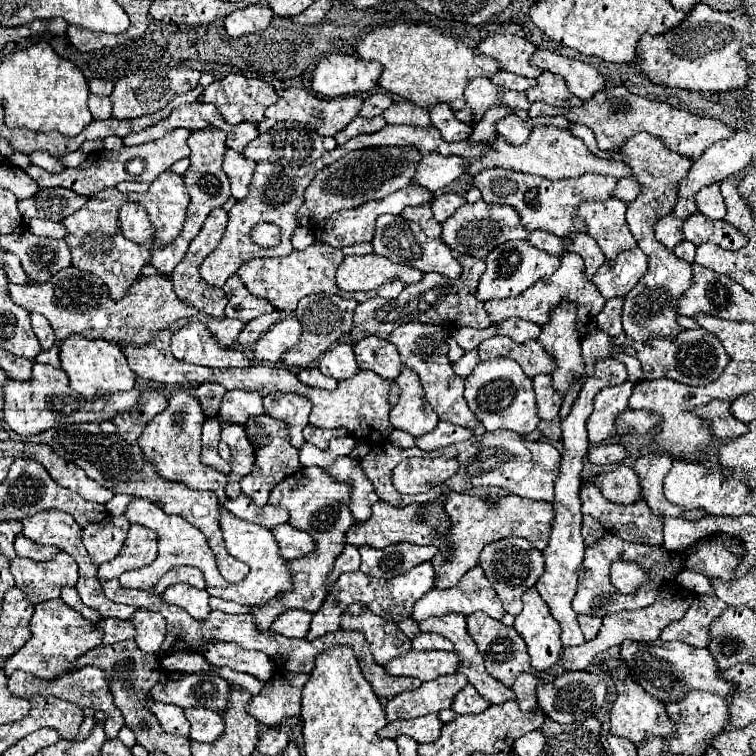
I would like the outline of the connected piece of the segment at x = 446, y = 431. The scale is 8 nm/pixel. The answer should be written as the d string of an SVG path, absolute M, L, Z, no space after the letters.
M439 421L431 433L415 437L415 445L423 451L433 451L433 449L441 449L445 445L467 441L467 439L471 439L471 431L467 427L459 427L459 425L453 425L447 421Z

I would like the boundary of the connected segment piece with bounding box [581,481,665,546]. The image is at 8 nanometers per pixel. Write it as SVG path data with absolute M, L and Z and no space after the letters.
M585 481L585 485L581 487L581 511L583 511L583 515L593 515L603 525L605 531L621 537L623 541L651 546L660 546L663 543L665 519L661 519L659 515L651 513L651 509L647 507L645 499L639 499L639 501L635 501L631 505L611 503L601 495L601 489L597 485L593 485L593 481Z

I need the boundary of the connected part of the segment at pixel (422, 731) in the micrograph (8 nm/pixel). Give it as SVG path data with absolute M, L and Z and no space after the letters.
M423 715L423 717L415 717L415 719L399 719L393 723L387 723L381 733L377 733L379 739L397 739L399 735L407 735L417 743L431 743L437 741L441 735L441 727L443 723L437 721L435 715Z

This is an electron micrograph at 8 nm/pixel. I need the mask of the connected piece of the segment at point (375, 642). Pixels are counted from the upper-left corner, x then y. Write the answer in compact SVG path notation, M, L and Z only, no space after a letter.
M353 603L341 615L341 629L357 629L365 633L369 641L369 649L377 661L377 665L387 665L389 661L411 651L411 639L383 617L371 613L367 607Z

